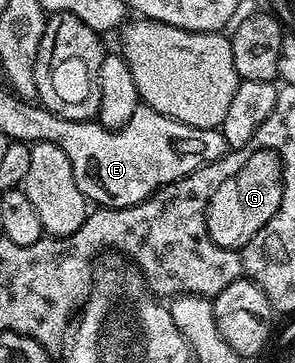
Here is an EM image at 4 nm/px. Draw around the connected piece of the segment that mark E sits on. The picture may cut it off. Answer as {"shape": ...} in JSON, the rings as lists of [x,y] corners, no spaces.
{"shape":[[[139,106],[122,128],[102,128],[98,124],[96,128],[85,128],[85,136],[93,136],[93,140],[85,144],[85,156],[73,156],[71,174],[75,174],[75,182],[86,201],[103,208],[130,208],[142,204],[161,188],[182,180],[205,164],[214,164],[227,151],[223,134],[218,129],[187,126],[144,106]]]}

